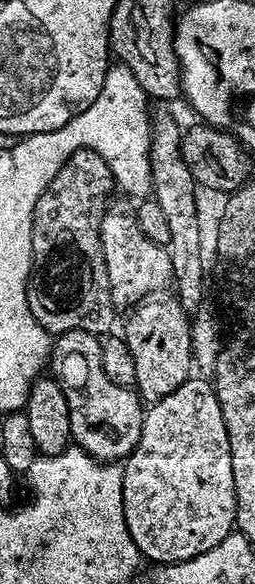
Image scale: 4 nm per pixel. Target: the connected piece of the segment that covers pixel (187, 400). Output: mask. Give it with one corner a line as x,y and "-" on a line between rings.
197,376
186,379
176,392
168,392
142,415
140,440
122,466
122,503
128,532
142,553
154,564
192,560
220,544
235,529
232,456
224,416
213,385

